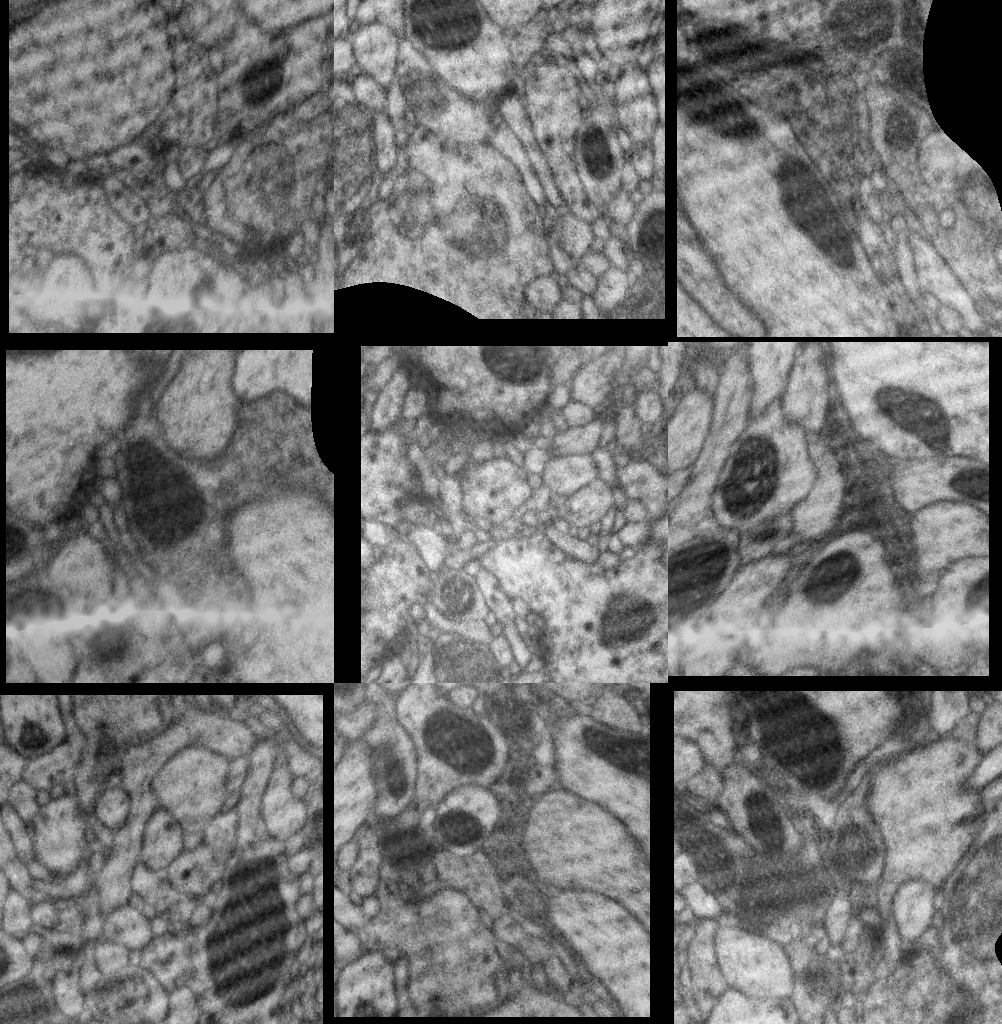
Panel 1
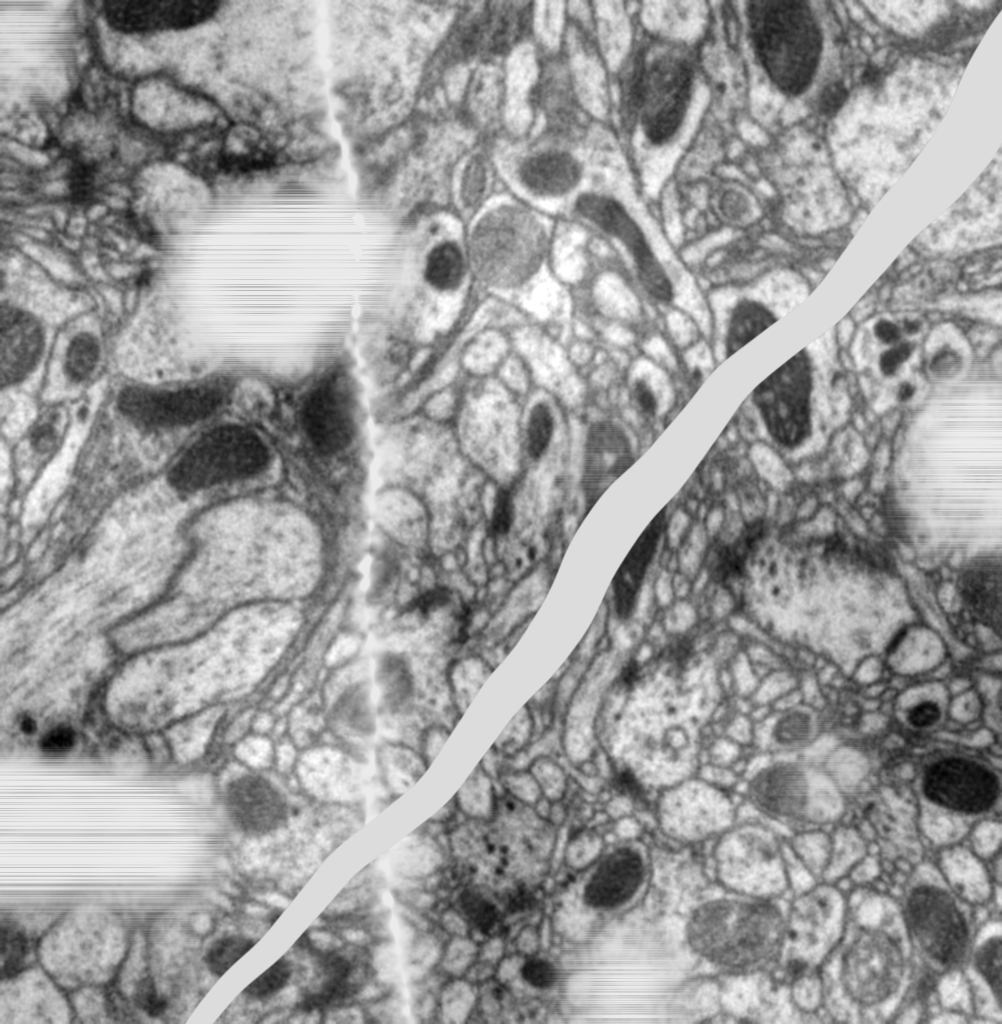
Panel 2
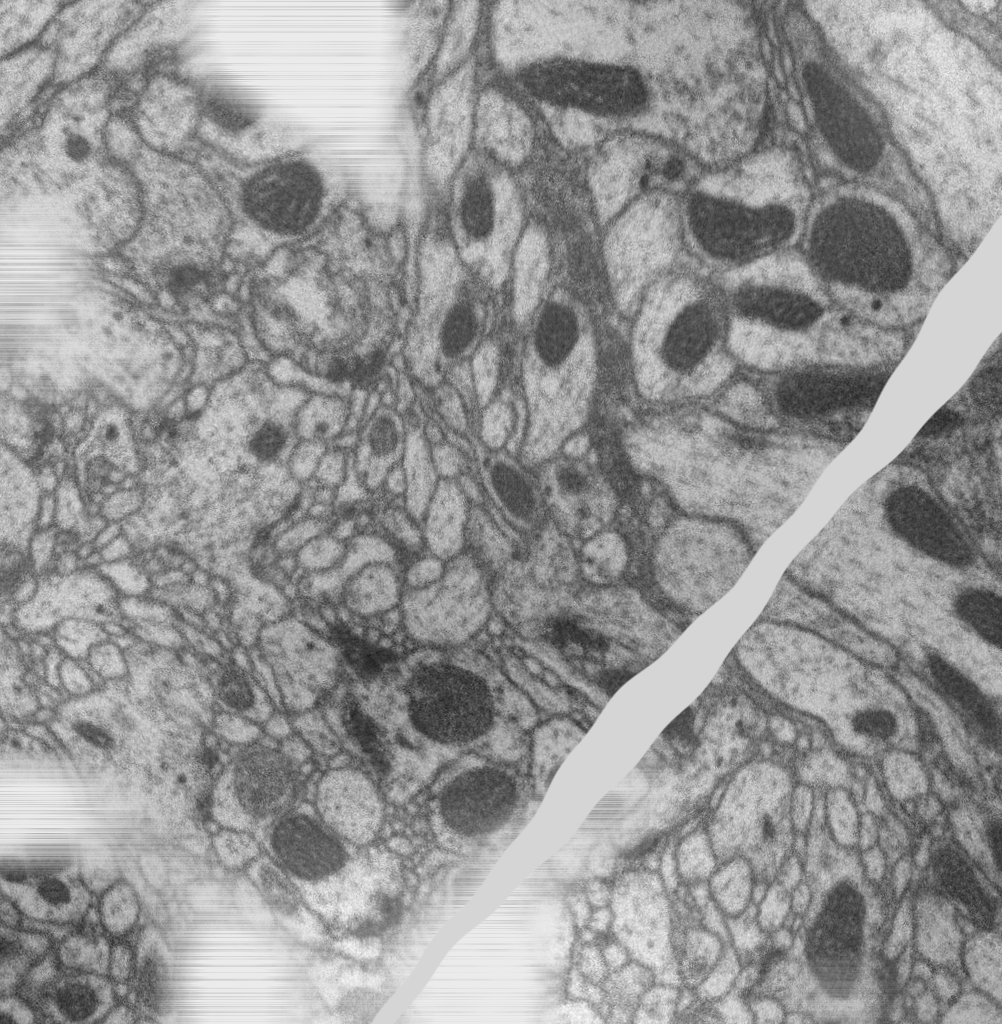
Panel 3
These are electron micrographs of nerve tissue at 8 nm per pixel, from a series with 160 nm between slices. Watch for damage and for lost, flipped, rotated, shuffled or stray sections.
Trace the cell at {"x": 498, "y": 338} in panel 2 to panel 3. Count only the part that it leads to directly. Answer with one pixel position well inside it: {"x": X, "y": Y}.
{"x": 495, "y": 425}

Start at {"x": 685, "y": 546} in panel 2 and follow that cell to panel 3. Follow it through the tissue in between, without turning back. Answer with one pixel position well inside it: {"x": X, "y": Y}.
{"x": 373, "y": 590}

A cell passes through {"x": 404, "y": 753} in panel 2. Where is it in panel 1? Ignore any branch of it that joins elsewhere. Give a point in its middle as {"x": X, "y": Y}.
{"x": 109, "y": 811}

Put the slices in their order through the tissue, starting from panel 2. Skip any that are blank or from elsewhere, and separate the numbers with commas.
2, 1, 3

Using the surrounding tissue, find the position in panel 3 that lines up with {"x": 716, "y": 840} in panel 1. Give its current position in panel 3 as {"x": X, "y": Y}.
{"x": 938, "y": 845}

